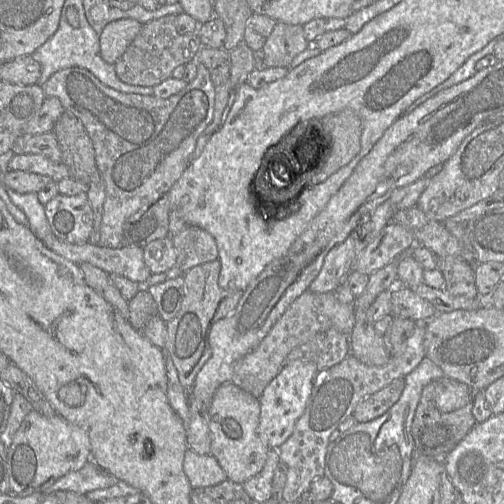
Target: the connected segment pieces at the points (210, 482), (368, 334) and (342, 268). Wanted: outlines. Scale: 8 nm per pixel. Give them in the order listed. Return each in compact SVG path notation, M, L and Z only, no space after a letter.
M188 449L184 456L183 470L193 489L215 486L227 479L218 461L211 455L199 455Z
M366 310L355 311L355 324L349 336L350 354L362 363L383 366L389 362L390 354L385 347L383 336L374 328L374 323L367 318Z
M349 235L344 242L327 253L318 276L309 285L308 290L315 293L334 292L354 270L356 258L354 240Z

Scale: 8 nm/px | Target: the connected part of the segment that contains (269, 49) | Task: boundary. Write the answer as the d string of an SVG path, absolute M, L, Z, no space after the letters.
M277 22L262 48L265 66L290 67L292 60L310 44L303 26Z

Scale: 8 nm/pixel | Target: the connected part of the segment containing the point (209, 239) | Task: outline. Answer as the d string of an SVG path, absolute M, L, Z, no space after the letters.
M186 225L171 237L177 252L176 265L183 273L189 269L218 259L215 239L207 231Z

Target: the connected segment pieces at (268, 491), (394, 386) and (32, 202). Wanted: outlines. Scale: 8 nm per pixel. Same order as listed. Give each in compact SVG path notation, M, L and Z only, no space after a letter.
M269 449L262 470L242 484L251 499L264 503L274 497L272 482L279 462L280 457L277 449Z
M404 378L392 381L381 390L365 397L355 407L352 416L358 423L362 423L383 415L399 400L404 387Z
M6 188L11 201L20 208L28 219L28 226L34 235L44 242L44 239L53 232L45 215L45 208L39 202L37 193L21 194Z

